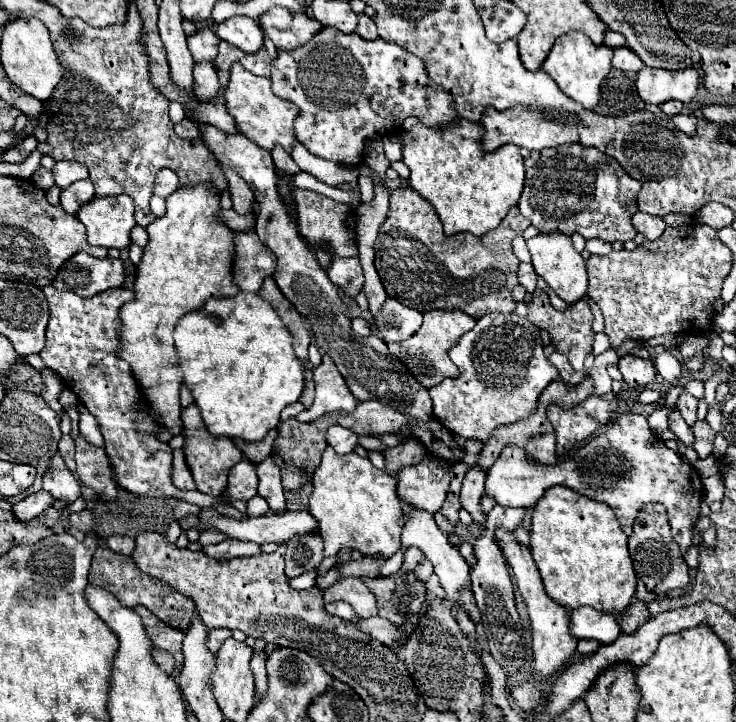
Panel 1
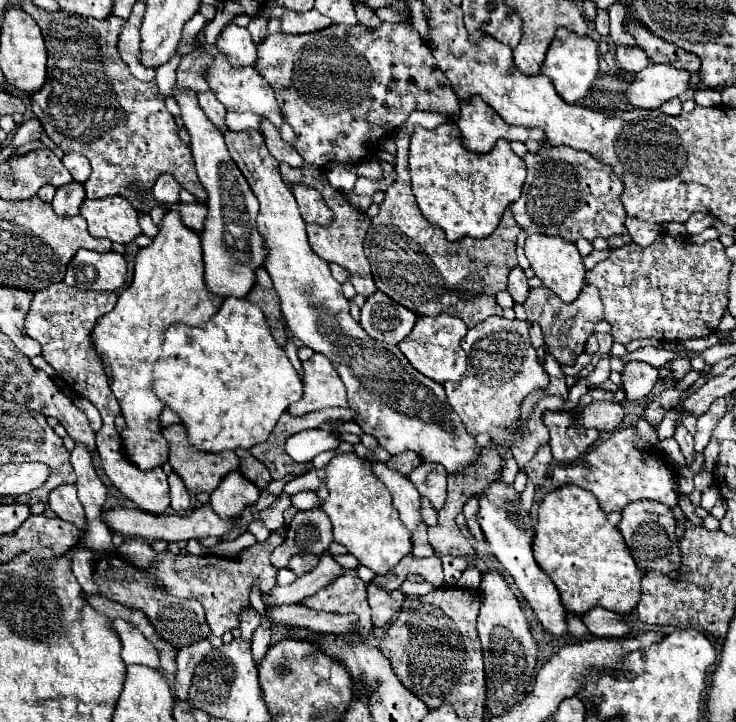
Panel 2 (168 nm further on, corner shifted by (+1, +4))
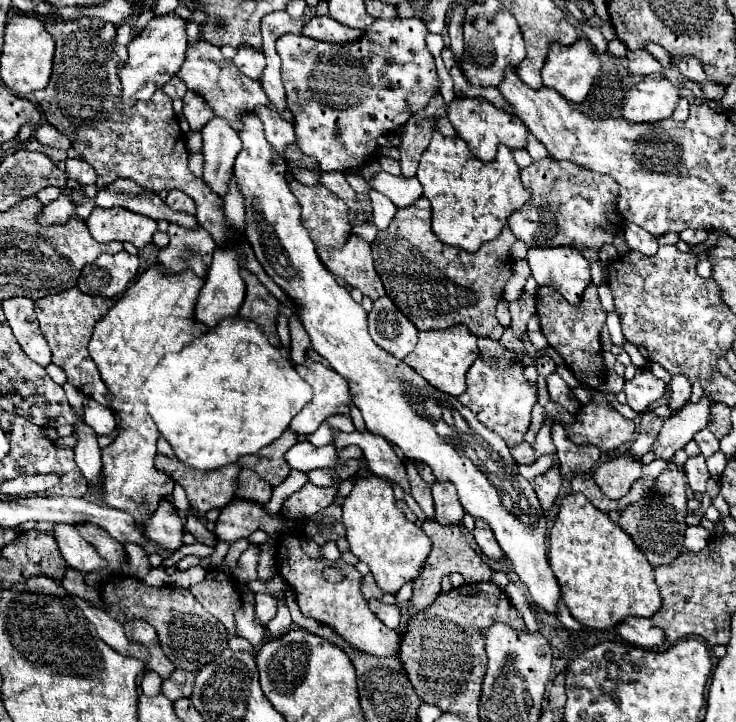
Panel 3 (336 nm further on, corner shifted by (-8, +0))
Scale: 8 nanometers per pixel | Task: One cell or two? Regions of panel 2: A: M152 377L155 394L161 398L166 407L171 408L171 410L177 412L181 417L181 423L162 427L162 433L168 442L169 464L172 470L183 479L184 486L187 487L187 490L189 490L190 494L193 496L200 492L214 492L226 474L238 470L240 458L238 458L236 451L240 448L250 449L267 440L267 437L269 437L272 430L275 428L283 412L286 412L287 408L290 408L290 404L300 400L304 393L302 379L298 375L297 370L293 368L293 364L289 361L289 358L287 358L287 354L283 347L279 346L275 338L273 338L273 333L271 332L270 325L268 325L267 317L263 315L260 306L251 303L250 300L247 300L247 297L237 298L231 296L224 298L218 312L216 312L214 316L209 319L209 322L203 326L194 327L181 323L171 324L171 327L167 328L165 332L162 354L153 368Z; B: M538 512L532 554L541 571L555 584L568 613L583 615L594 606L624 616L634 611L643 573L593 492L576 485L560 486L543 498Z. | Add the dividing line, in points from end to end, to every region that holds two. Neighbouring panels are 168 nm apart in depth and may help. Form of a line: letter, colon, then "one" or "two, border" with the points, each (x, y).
A: two, border (181, 422), (188, 439), (195, 447), (205, 451), (235, 451)
B: one

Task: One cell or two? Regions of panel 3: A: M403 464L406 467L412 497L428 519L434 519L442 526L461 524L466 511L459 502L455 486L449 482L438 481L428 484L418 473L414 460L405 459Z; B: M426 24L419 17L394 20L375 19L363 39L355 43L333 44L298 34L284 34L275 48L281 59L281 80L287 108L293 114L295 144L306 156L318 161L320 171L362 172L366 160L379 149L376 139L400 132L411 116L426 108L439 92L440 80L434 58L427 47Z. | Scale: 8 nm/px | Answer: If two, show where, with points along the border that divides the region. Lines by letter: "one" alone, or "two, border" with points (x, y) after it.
A: two, border (431, 484), (430, 492), (434, 508), (433, 518)
B: one

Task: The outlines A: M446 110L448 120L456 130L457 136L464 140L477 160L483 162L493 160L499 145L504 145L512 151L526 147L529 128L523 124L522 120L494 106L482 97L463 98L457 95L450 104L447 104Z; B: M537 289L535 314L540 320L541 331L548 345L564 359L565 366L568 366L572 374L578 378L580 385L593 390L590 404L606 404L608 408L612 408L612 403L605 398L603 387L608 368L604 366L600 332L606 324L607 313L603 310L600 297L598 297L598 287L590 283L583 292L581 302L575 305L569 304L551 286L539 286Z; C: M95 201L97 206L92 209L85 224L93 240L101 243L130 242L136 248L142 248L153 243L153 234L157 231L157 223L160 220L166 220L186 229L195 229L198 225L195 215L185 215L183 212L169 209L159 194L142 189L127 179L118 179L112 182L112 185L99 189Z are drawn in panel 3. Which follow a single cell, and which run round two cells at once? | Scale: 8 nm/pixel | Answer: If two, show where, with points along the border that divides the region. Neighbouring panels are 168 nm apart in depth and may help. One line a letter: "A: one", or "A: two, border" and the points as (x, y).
A: one
B: one
C: two, border (97, 205), (119, 205), (136, 213), (146, 215), (157, 222)

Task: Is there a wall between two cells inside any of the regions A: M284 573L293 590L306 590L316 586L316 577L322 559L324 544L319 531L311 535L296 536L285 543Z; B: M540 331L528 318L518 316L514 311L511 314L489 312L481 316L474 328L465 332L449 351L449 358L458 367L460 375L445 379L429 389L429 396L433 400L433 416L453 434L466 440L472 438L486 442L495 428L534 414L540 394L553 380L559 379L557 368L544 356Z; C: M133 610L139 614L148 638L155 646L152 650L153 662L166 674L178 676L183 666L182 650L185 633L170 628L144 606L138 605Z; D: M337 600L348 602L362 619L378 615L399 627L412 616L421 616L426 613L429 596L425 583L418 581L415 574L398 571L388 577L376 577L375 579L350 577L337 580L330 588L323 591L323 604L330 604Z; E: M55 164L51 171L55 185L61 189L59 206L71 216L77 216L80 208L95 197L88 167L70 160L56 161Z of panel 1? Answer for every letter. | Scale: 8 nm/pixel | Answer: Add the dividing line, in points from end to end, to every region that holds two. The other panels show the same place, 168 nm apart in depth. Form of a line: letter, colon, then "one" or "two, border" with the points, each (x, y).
A: two, border (316, 571), (311, 570), (288, 579)
B: one
C: two, border (155, 647), (166, 650), (171, 655), (174, 660), (173, 674)
D: two, border (362, 579), (362, 582), (375, 599), (378, 614)
E: two, border (88, 179), (78, 179), (61, 189)

